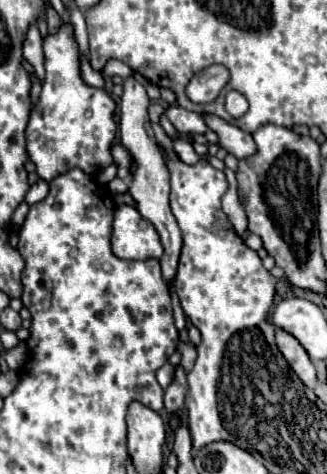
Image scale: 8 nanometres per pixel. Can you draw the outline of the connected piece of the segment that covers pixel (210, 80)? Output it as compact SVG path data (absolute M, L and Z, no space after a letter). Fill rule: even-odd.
M211 65L203 71L199 71L191 83L187 85L187 97L193 101L207 101L207 99L215 99L219 95L219 91L227 85L229 81L229 71L223 65Z

